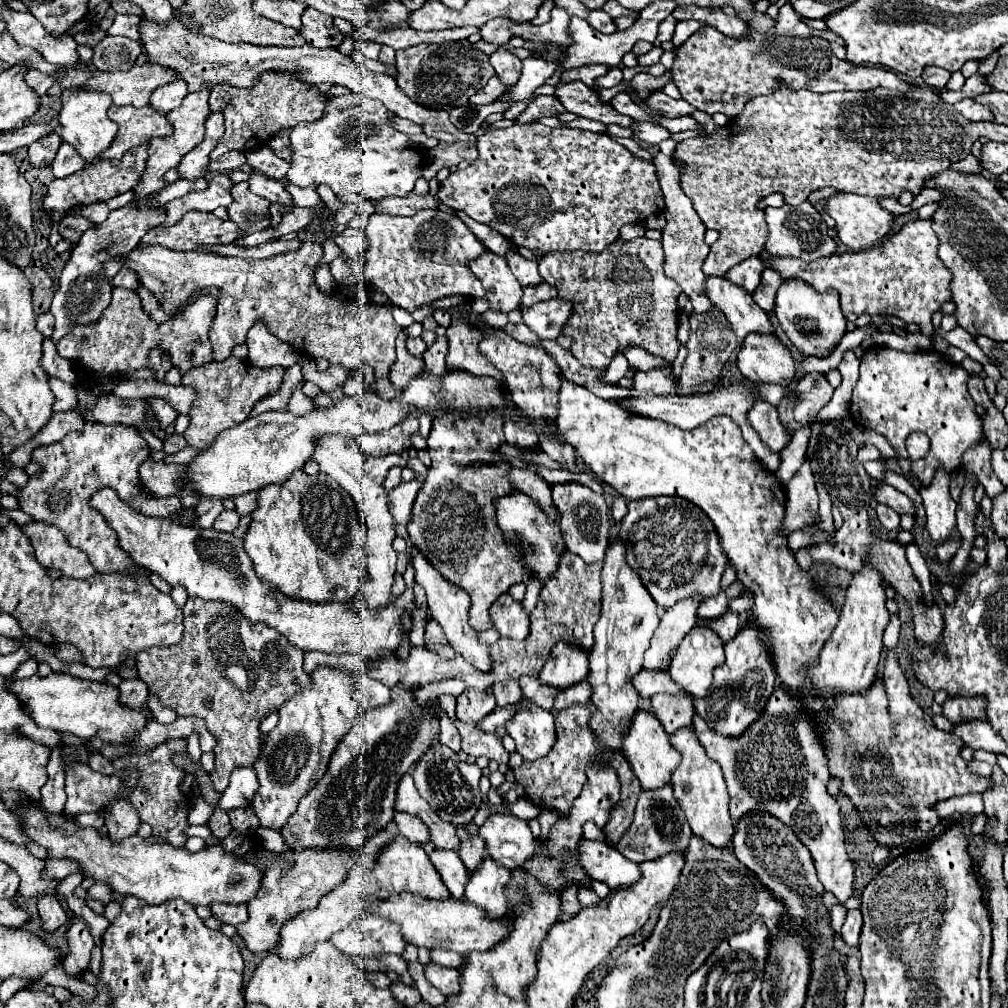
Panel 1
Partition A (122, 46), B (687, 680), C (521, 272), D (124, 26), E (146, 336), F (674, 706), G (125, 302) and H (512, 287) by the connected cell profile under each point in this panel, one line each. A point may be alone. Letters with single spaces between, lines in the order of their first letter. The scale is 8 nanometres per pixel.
A
B
C
D
E G
F
H

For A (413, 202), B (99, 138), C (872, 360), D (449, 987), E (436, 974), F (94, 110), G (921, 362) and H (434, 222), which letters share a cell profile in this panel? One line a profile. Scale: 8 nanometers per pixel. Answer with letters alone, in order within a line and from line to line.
A
B F
C G
D E
H

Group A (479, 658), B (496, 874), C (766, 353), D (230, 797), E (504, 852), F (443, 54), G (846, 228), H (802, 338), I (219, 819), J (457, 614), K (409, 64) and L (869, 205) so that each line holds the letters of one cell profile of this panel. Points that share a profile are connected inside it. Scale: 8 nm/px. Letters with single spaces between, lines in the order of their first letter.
A J
B
C
D
E
F K
G L
H
I

